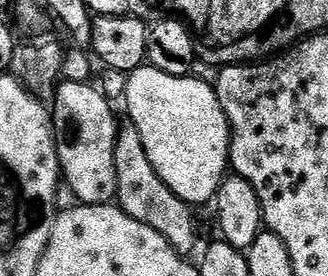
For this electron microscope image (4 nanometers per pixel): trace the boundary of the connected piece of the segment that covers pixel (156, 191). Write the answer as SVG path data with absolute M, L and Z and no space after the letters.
M130 125L120 126L115 140L115 194L118 206L122 207L126 215L141 221L141 225L157 229L157 233L168 239L176 251L187 253L194 245L195 219L191 216L192 208L178 199L165 185L165 181L161 181L141 145L137 129Z

